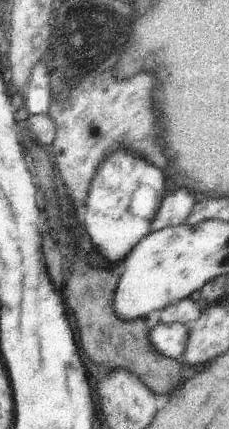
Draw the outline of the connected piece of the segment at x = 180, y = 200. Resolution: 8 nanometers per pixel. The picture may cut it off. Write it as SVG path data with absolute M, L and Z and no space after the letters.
M187 187L177 189L164 197L154 219L152 220L150 233L166 229L166 227L178 227L186 222L193 210L195 201Z

